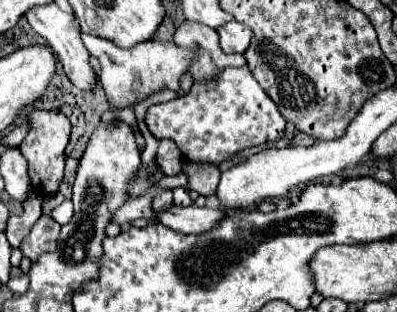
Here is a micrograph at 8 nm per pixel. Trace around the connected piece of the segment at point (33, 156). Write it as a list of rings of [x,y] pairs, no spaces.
[[[33,110],[29,116],[29,132],[25,140],[19,144],[21,154],[29,162],[29,178],[31,186],[39,194],[55,194],[63,182],[65,170],[65,148],[69,142],[71,122],[63,112],[55,110]]]

